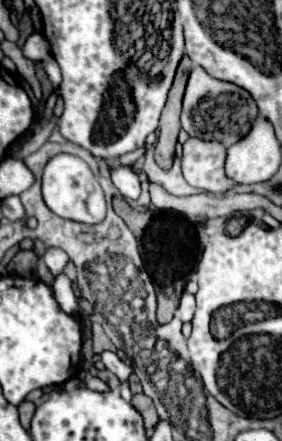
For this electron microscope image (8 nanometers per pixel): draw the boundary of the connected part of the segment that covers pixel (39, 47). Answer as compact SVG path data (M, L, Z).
M32 33L24 47L22 47L22 53L26 55L26 59L30 59L32 63L44 63L46 59L50 59L50 43L46 41L44 35L38 35L38 33Z

